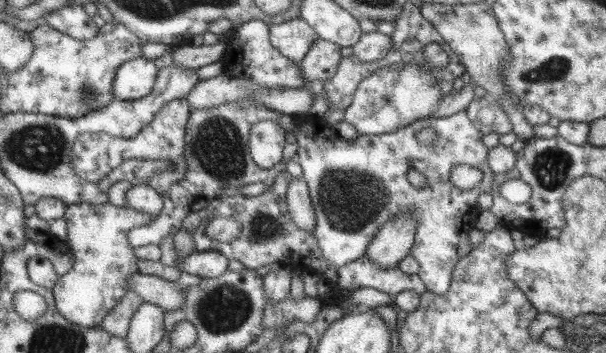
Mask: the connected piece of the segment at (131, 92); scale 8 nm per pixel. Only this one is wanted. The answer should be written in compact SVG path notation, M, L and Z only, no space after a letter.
M143 56L126 61L115 71L114 99L141 99L153 91L159 68Z

